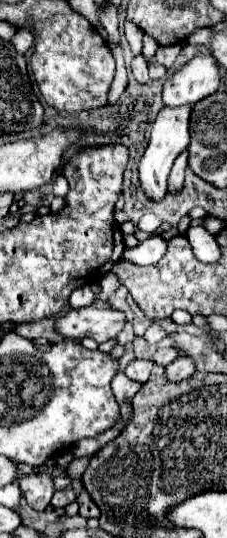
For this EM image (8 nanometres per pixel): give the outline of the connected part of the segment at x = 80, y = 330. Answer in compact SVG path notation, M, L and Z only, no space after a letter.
M80 308L70 310L66 316L56 320L56 330L70 340L82 340L84 336L94 338L98 344L116 338L126 324L126 314L112 308Z

